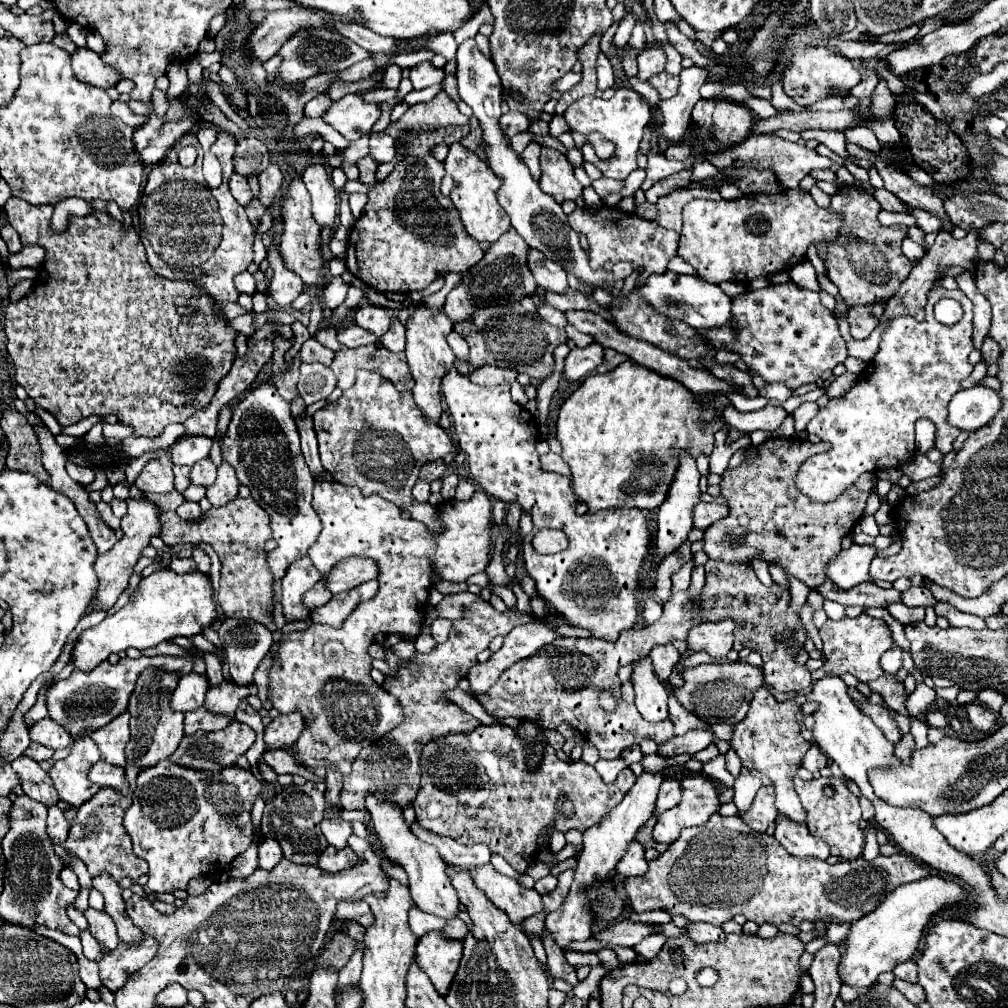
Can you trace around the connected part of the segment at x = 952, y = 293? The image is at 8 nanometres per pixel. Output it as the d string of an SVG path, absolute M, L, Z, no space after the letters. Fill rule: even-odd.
M934 284L928 292L926 302L926 320L918 322L912 316L898 316L890 322L886 332L882 334L880 350L874 356L874 360L866 366L866 370L860 374L856 386L850 388L840 398L832 398L820 412L808 422L806 430L818 434L821 440L828 442L832 448L814 455L802 464L796 484L800 492L810 496L818 502L834 500L842 490L846 490L860 474L864 472L878 472L884 468L900 468L914 456L914 422L918 418L930 418L936 426L936 448L946 456L952 452L952 442L960 434L958 428L952 428L948 424L948 404L952 396L960 390L960 382L970 376L972 364L968 362L968 354L974 348L972 344L972 302L962 290L946 290L940 284ZM940 298L956 298L962 304L964 316L954 326L944 326L936 322L932 308Z

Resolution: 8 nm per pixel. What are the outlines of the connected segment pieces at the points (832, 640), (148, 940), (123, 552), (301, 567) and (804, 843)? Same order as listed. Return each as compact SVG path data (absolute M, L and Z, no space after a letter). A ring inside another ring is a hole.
M862 614L858 618L844 616L838 622L826 620L824 626L820 628L820 638L824 642L822 652L826 656L826 664L822 666L822 672L824 674L832 672L836 676L848 672L848 674L856 676L860 682L870 682L884 674L884 670L880 668L880 656L894 644L892 630L888 628L888 624L884 620L878 620L878 618L872 618L866 614Z
M144 934L140 944L128 944L120 940L112 952L102 950L102 960L98 962L102 984L106 984L110 992L116 992L128 980L128 976L146 966L156 956L156 952L158 944L148 934Z
M128 498L126 506L128 506L128 512L122 518L124 536L114 544L114 548L110 552L98 556L98 560L94 564L100 586L98 586L98 594L92 602L92 606L88 608L88 612L92 608L106 608L108 610L116 602L116 598L126 590L128 580L134 572L134 566L136 566L138 558L142 556L142 550L150 544L150 538L160 534L160 508L156 508L156 504L152 504L148 498Z
M304 554L300 560L296 560L296 564L292 564L292 568L288 568L282 580L282 606L288 620L308 618L308 610L302 606L302 596L318 580L320 572L314 568L308 554Z
M786 816L776 818L776 830L774 838L794 856L806 858L814 856L820 860L826 860L830 856L830 846L812 838L806 824L796 824L794 820L788 820Z

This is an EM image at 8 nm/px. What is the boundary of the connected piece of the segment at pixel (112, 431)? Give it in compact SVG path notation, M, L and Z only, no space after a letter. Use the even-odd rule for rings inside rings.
M102 422L102 426L103 436L106 436L106 438L120 438L120 440L124 440L126 436L134 436L134 430L128 424L122 424L122 422L116 422L116 424Z

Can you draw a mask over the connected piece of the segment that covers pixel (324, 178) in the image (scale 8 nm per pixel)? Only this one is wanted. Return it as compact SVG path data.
M312 164L302 174L304 184L312 196L312 216L320 226L336 226L338 198L336 188L322 164Z

